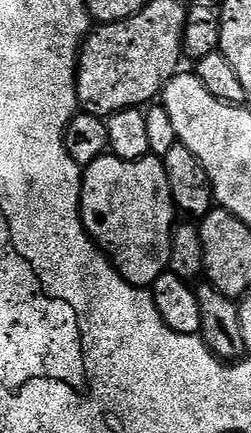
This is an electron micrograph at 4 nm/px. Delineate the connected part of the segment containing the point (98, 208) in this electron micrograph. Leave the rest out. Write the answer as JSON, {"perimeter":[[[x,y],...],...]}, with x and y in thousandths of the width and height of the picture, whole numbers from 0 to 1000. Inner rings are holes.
{"perimeter":[[[434,351],[375,370],[375,379],[331,386],[319,413],[319,503],[371,559],[426,587],[470,630],[518,658],[602,663],[606,651],[669,624],[685,536],[709,487],[685,471],[677,416],[661,416],[661,388],[633,363],[486,370]]]}

